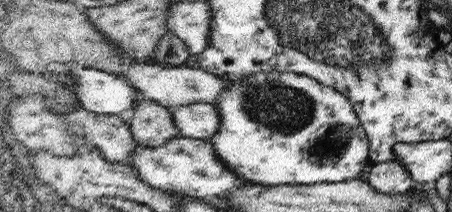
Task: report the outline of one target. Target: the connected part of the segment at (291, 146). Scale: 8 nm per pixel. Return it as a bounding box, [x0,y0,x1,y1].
[208,71,371,185]

